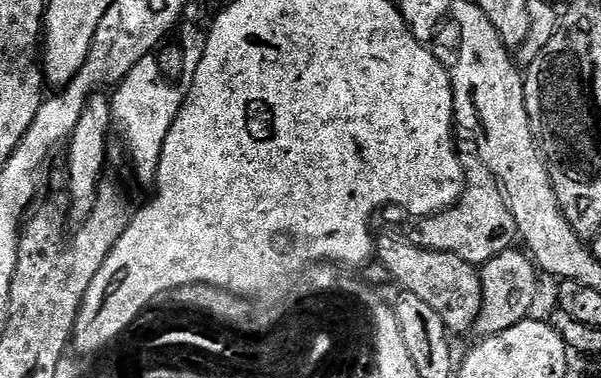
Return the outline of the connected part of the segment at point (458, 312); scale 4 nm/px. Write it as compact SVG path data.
M383 236L380 240L378 237L377 260L386 266L390 279L399 283L402 291L417 294L421 302L429 302L448 333L470 333L474 329L483 305L481 272L476 265L457 258L457 254L425 250L412 244L410 239L398 240L395 236Z

